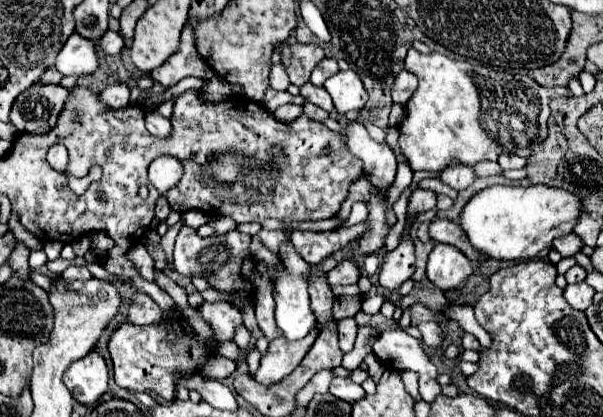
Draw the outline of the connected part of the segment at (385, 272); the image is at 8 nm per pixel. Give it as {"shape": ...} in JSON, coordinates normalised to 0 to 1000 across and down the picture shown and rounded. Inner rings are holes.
{"shape":[[[668,573],[655,602],[645,602],[629,645],[629,679],[642,693],[662,693],[688,650],[685,578]]]}

